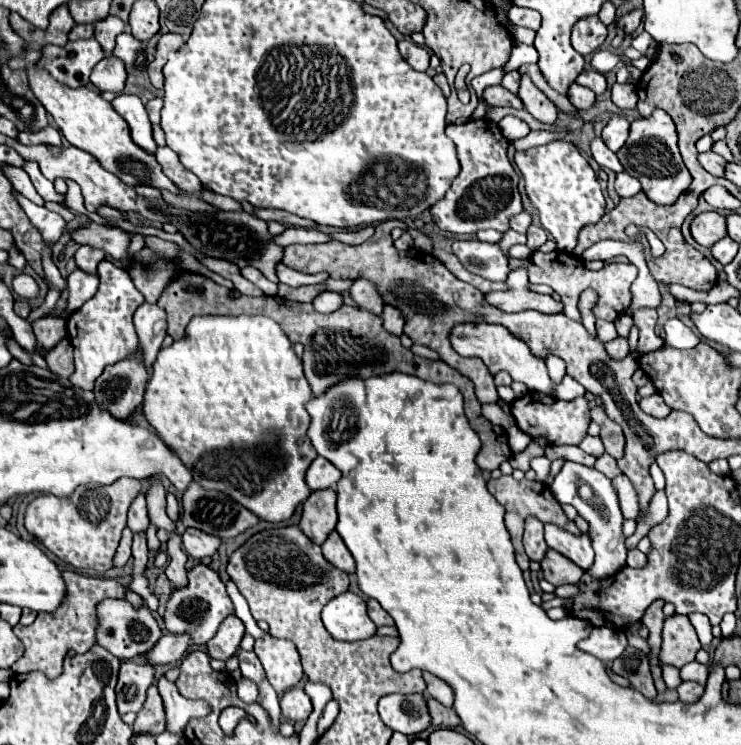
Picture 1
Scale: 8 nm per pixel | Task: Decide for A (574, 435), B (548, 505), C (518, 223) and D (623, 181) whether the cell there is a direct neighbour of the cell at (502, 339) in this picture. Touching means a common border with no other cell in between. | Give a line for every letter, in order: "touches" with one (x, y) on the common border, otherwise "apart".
A: touches (544, 394)
B: apart
C: apart
D: apart

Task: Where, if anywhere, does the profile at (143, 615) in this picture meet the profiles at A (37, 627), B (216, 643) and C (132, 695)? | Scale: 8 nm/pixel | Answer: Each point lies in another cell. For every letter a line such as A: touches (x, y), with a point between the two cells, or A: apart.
A: touches (96, 613)
B: apart
C: touches (129, 658)

